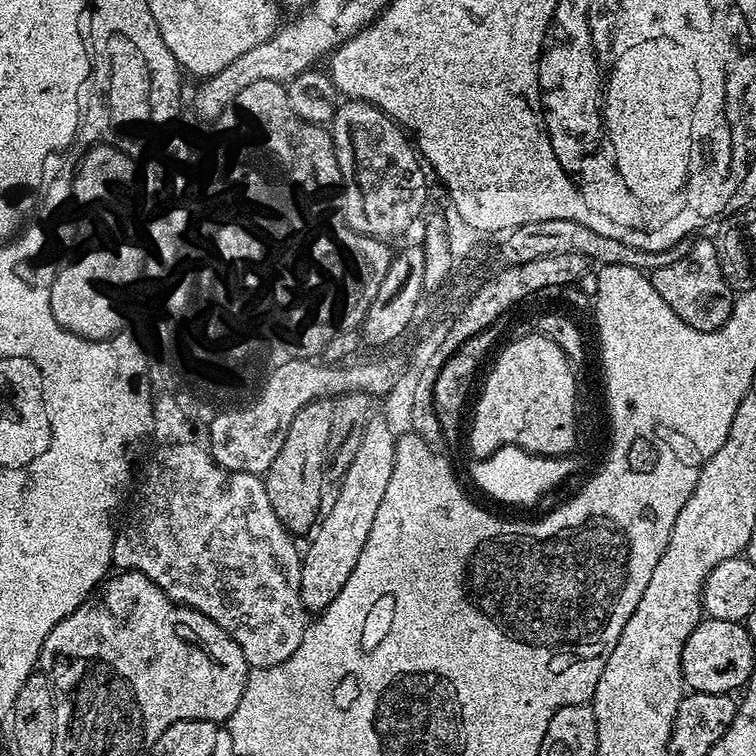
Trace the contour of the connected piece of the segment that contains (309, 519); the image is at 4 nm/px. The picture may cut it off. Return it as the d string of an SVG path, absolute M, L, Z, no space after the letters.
M315 400L300 407L284 435L282 448L264 473L270 506L284 527L294 536L307 535L317 524L322 502L322 480L326 478L328 440L330 436L332 403Z

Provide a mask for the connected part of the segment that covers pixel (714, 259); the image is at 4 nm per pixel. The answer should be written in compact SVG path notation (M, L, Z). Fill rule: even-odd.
M692 240L692 249L686 258L678 258L670 266L662 266L650 273L654 290L662 294L662 302L682 318L694 330L716 332L732 317L734 293L722 274L720 259L716 253L718 244L713 240Z

